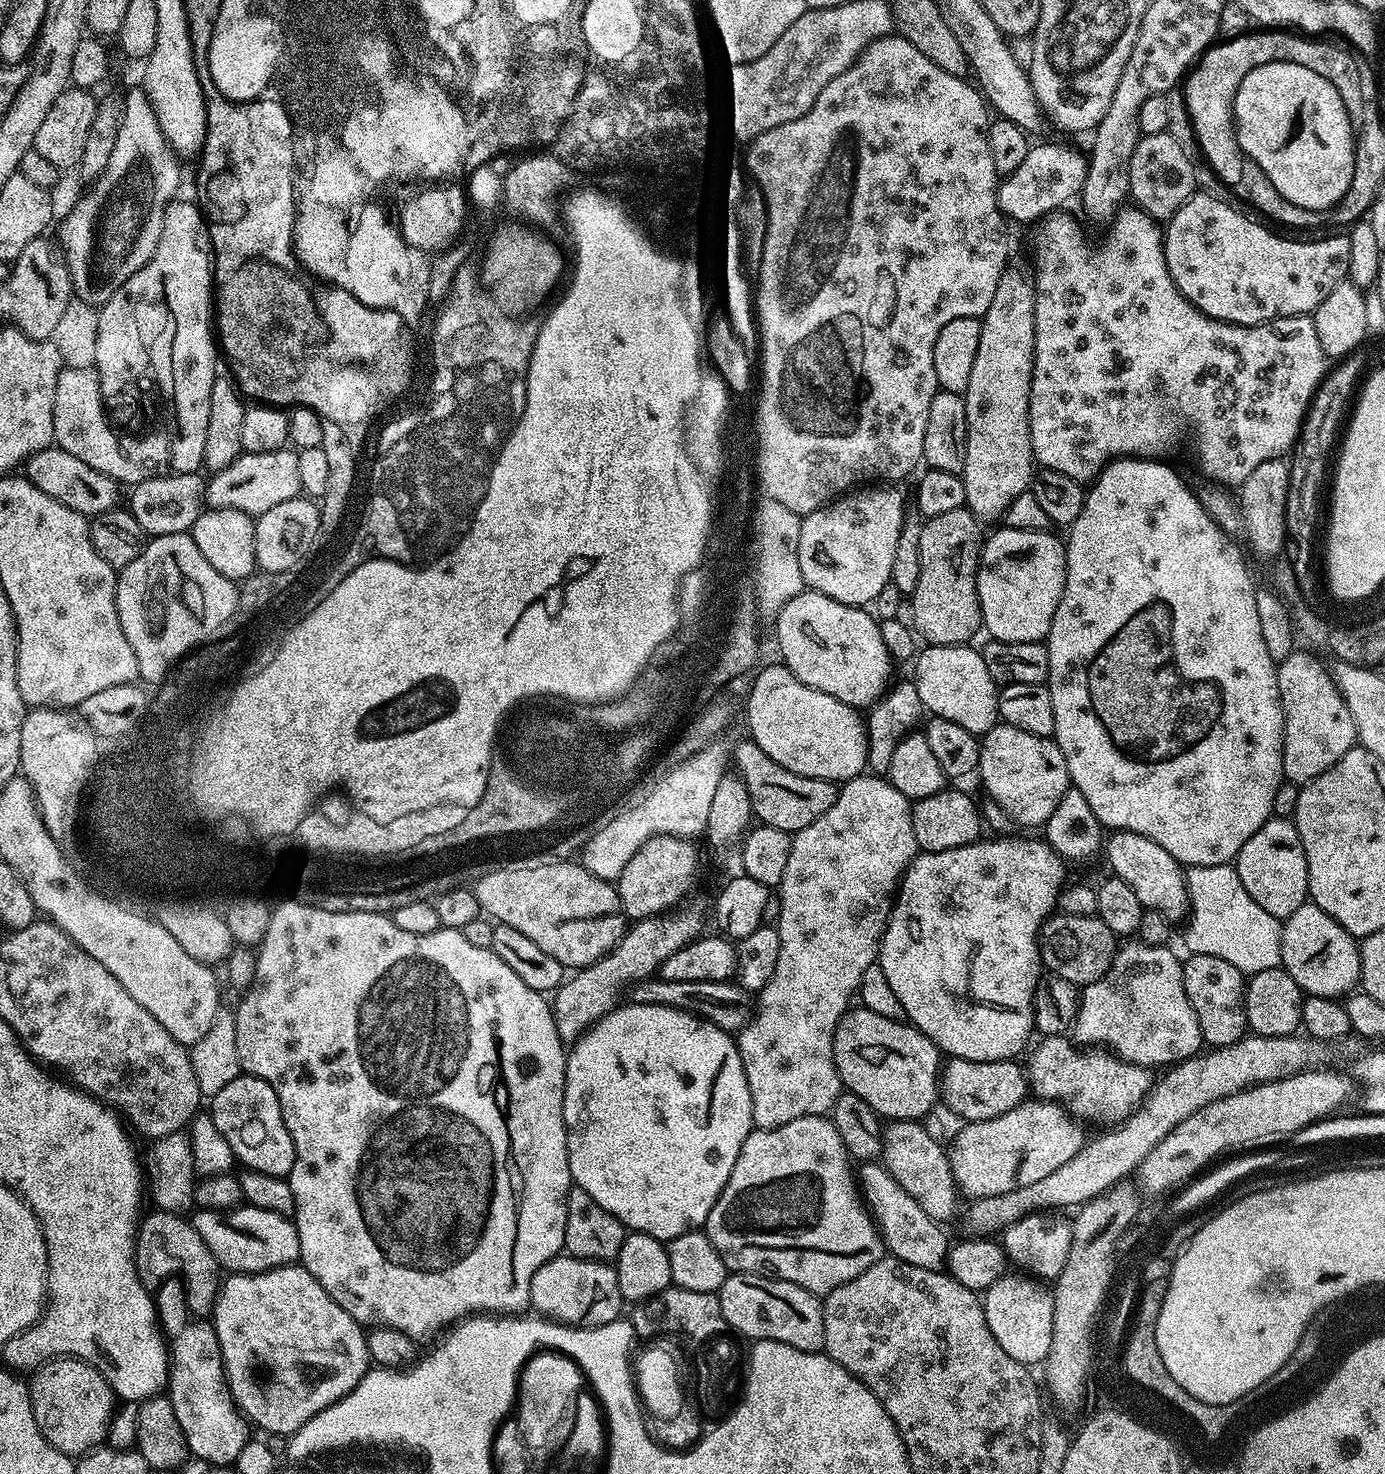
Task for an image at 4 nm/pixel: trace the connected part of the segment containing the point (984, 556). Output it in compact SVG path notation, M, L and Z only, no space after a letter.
M997 527L992 537L983 541L980 549L980 568L976 571L976 589L980 603L980 619L983 631L993 640L1002 642L1043 641L1054 622L1054 610L1062 602L1066 586L1068 553L1063 539L1051 536L1051 531L1031 532Z

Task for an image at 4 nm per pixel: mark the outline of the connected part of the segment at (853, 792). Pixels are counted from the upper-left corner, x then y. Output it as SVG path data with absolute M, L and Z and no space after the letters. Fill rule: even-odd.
M861 774L852 780L843 781L836 793L834 806L822 814L810 826L792 836L790 846L790 862L786 862L786 874L782 874L782 882L778 885L780 892L780 949L778 950L778 966L774 966L774 974L770 982L758 994L758 1013L749 1021L745 1028L741 1028L735 1037L736 1045L742 1058L742 1066L746 1074L746 1082L750 1086L750 1102L752 1103L752 1123L756 1128L777 1128L786 1126L786 1122L794 1122L794 1118L807 1116L823 1116L831 1113L834 1102L840 1097L842 1085L840 1075L834 1062L832 1043L838 1022L849 1011L854 997L860 987L862 974L871 964L877 963L880 939L884 936L884 926L888 916L892 913L894 897L900 887L904 871L912 865L912 859L918 854L916 839L914 838L914 822L912 821L913 801L906 798L887 779L876 774Z

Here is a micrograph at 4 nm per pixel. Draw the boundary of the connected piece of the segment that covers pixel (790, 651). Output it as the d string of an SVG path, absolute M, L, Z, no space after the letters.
M805 590L783 604L774 620L779 659L806 686L822 690L822 694L830 694L857 710L867 709L884 695L890 684L888 671L894 664L883 645L878 620L868 610L855 604L843 604L821 592Z

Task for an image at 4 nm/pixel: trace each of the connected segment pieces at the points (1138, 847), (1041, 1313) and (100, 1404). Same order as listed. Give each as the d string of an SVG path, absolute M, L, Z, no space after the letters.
M1113 831L1106 840L1106 856L1111 871L1126 886L1138 894L1138 902L1142 902L1145 910L1157 910L1166 914L1173 922L1183 921L1188 909L1188 888L1184 884L1185 869L1158 842L1150 842L1150 838L1142 838L1142 834Z
M1020 1272L1005 1273L982 1296L987 1325L995 1340L1010 1358L1029 1366L1043 1363L1053 1336L1054 1306L1051 1289L1041 1281Z
M75 1358L49 1360L31 1373L28 1389L38 1430L42 1430L50 1446L76 1458L105 1443L108 1425L114 1420L114 1393L97 1368Z

